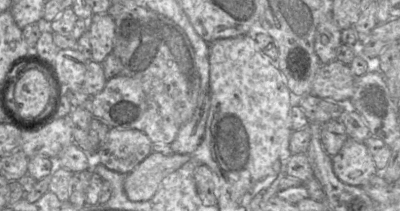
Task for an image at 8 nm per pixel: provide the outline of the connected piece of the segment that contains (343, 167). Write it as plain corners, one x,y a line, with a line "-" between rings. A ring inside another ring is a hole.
350,137
331,159
335,175
348,185
361,187
379,173
365,143

